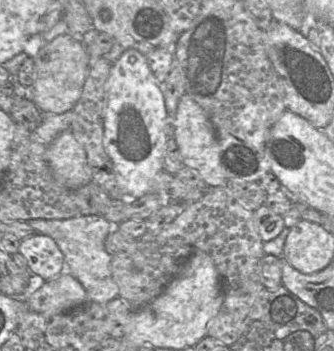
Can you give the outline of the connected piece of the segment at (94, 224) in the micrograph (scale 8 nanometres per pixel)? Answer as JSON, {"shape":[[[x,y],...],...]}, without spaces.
{"shape":[[[84,215],[69,219],[32,219],[27,221],[35,233],[51,237],[61,250],[70,274],[85,289],[89,301],[106,303],[118,297],[118,286],[112,279],[112,256],[104,247],[107,235],[115,226],[101,215]]]}

